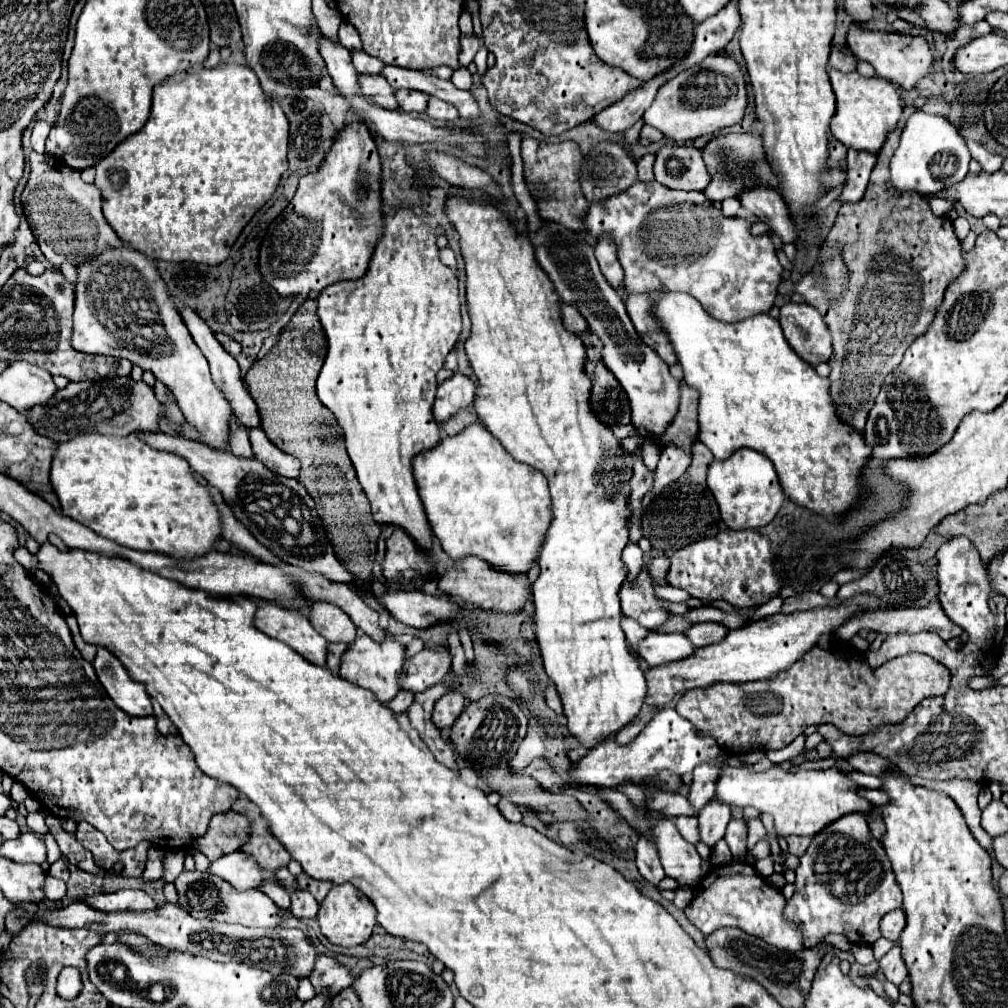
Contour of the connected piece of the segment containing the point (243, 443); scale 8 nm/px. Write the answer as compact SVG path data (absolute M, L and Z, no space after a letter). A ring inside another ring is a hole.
M230 419L230 437L228 437L228 445L230 445L230 451L238 457L252 457L252 447L250 447L250 441L248 441L248 431L246 429L240 429L236 425L236 419Z

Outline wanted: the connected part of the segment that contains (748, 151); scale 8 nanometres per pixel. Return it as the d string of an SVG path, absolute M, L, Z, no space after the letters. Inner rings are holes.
M730 133L718 135L706 143L702 149L702 159L706 163L710 183L704 189L706 197L714 203L722 203L726 197L740 197L746 189L752 187L770 187L778 189L778 177L766 161L766 151L762 147L762 137L756 133Z

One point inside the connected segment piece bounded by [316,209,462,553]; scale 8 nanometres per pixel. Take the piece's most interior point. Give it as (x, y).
(388, 333)

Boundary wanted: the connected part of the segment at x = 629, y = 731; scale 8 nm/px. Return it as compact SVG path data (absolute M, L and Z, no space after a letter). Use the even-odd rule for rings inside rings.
M628 725L626 729L622 729L622 731L616 735L616 743L618 743L618 745L628 745L628 743L638 735L638 731L640 731L640 729L638 729L636 725Z

